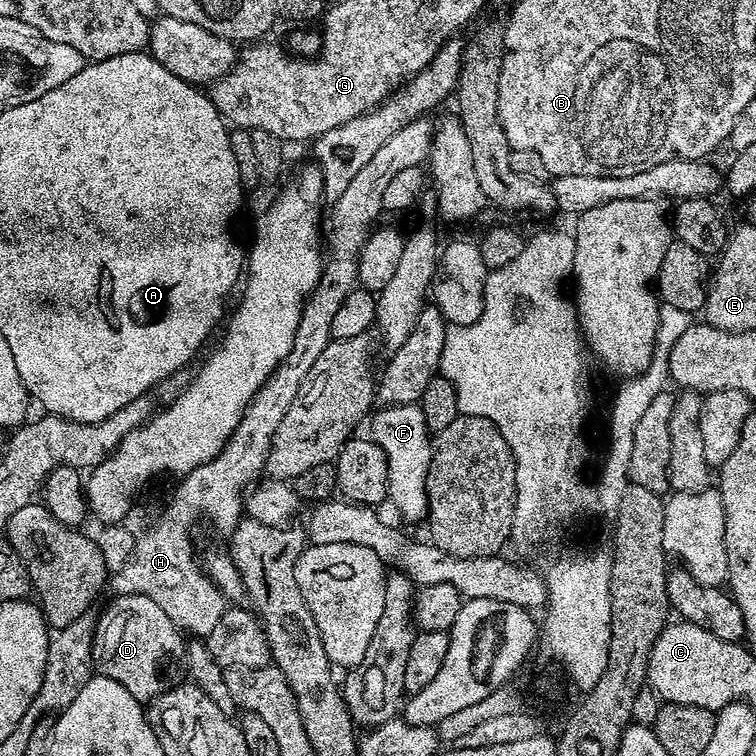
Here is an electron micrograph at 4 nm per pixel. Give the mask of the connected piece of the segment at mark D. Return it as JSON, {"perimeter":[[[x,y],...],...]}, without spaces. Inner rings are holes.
{"perimeter":[[[113,595],[111,599],[112,605],[96,620],[95,647],[92,650],[95,671],[126,686],[136,700],[155,701],[166,687],[165,681],[160,681],[160,671],[170,667],[172,659],[185,659],[185,637],[158,602],[145,596]]]}

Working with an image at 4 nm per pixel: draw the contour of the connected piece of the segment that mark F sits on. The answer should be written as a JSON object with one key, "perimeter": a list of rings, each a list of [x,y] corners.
{"perimeter":[[[419,403],[396,404],[380,411],[371,417],[370,436],[388,455],[388,500],[406,519],[423,521],[429,512],[428,471],[432,465],[432,436],[426,418]]]}

